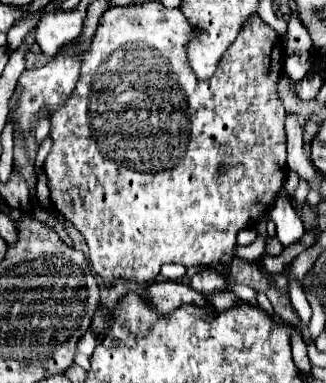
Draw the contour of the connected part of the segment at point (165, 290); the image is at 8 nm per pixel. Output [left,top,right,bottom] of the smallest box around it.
[146,282,212,312]

